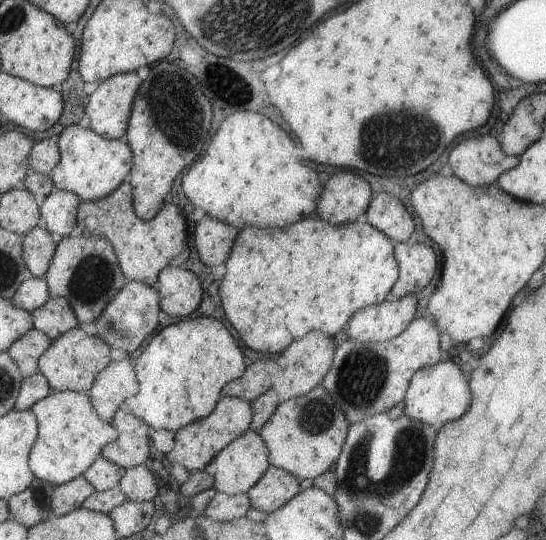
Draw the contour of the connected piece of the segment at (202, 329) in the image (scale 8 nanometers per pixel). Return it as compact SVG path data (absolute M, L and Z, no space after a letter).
M192 318L162 328L151 338L140 356L132 361L132 366L139 390L135 396L126 398L122 407L152 430L172 430L172 432L190 422L207 418L221 398L222 388L229 381L240 378L245 370L240 343L234 342L232 334L215 318Z

